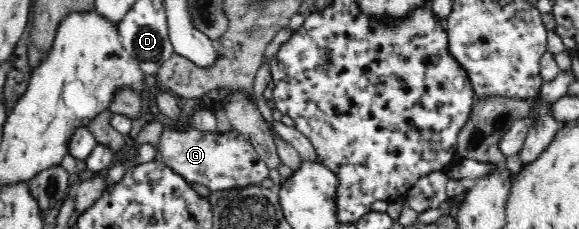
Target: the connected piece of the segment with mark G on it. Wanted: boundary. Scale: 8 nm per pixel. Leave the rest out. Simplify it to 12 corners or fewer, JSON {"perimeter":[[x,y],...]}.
{"perimeter":[[164,129],[159,152],[211,191],[259,185],[270,169],[236,129]]}

